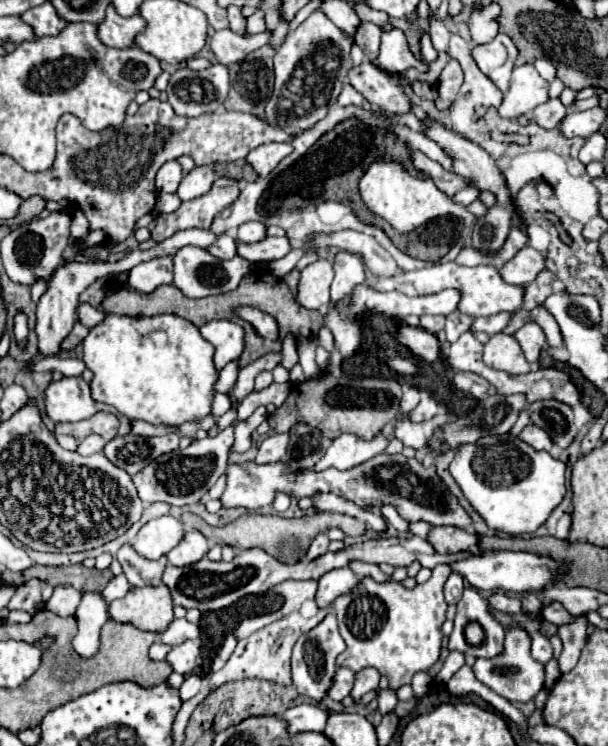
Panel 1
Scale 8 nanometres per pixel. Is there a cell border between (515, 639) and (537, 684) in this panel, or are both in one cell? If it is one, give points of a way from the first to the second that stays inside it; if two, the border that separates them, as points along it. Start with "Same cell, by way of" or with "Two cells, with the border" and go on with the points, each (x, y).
Same cell, by way of (521, 660)

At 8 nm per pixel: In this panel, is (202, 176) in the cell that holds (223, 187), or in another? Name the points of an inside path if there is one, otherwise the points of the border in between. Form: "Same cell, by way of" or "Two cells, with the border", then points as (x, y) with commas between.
Two cells, with the border (183, 201), (193, 200), (207, 194), (212, 189), (219, 175)

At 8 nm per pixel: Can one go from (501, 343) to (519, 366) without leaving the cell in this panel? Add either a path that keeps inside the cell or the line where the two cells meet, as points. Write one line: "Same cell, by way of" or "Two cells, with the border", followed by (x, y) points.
Same cell, by way of (507, 356)

